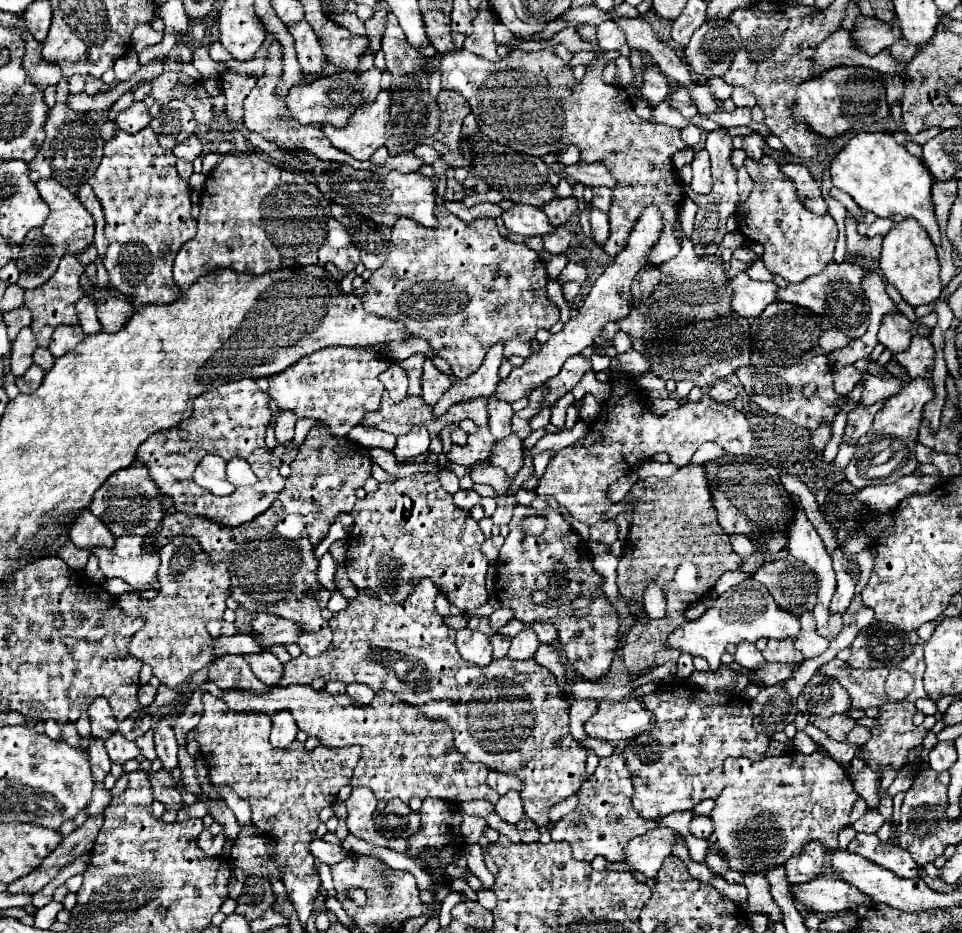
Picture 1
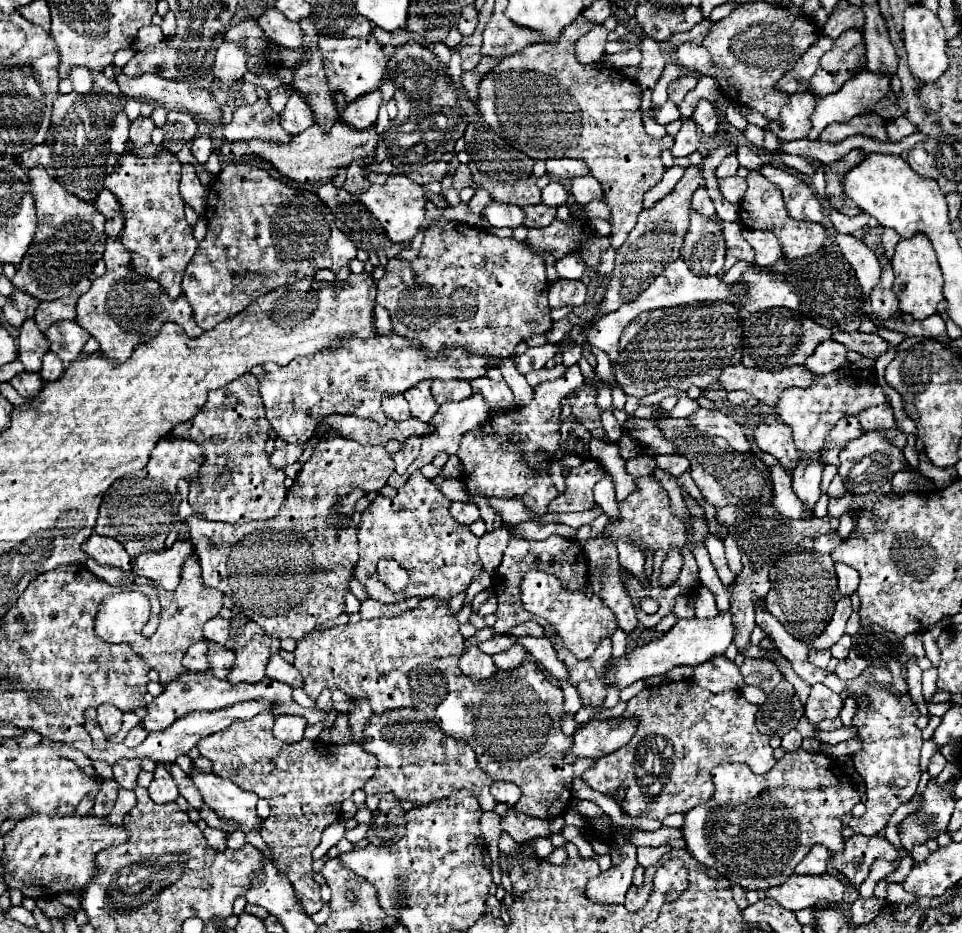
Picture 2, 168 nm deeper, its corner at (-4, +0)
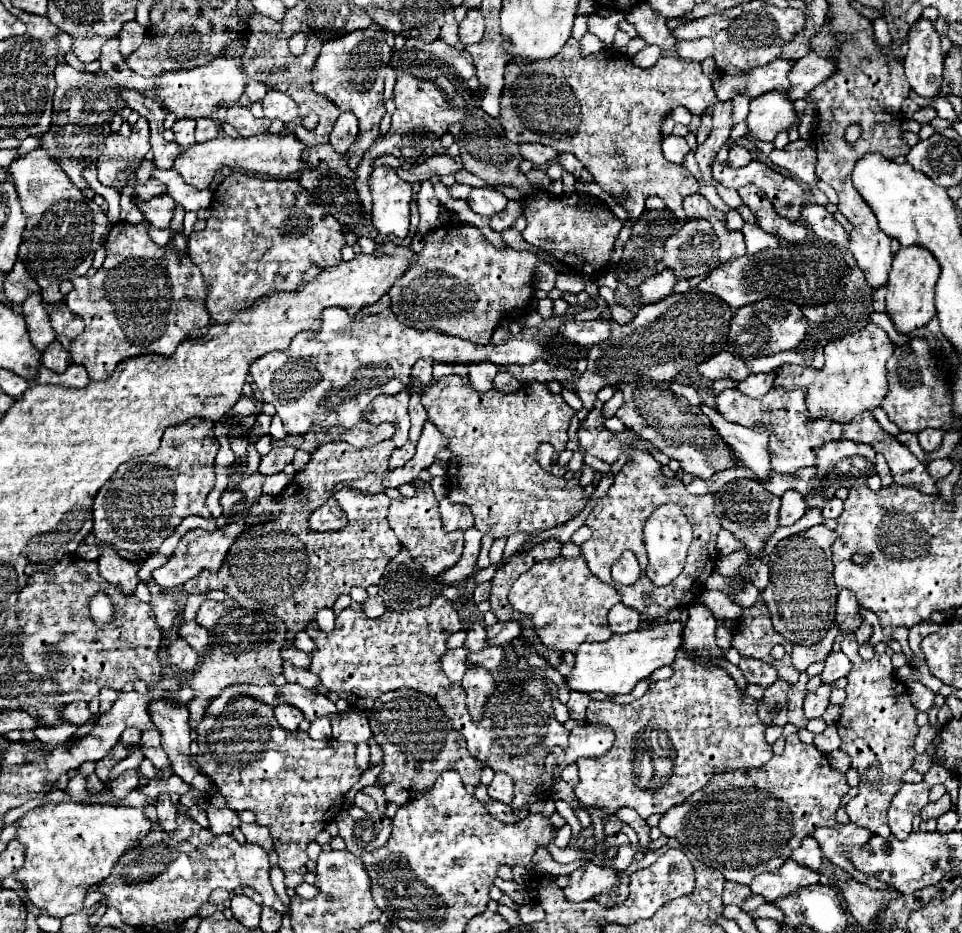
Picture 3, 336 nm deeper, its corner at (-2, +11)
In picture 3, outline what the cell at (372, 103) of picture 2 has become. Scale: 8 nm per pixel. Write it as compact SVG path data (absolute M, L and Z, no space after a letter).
M344 112L338 116L334 130L330 134L330 144L336 152L348 152L348 148L352 146L352 140L356 140L358 136L358 124L356 124L356 116L352 116L352 112Z

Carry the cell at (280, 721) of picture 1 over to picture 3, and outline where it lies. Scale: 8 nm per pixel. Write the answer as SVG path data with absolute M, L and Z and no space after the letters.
M290 704L276 706L276 708L274 708L274 714L276 714L278 724L280 724L284 730L298 730L298 724L304 720L304 714L302 714L296 706L290 706Z

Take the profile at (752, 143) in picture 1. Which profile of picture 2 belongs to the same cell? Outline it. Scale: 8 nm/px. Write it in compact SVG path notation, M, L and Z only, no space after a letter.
M740 145L738 147L738 151L736 151L736 155L738 155L738 161L740 161L740 165L744 165L746 169L756 169L758 171L758 167L762 167L764 163L762 163L762 159L760 159L760 153L758 151L754 151L752 147L748 147L748 145Z

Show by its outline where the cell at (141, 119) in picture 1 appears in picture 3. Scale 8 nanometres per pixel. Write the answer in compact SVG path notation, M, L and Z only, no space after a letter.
M138 118L138 122L130 126L128 138L120 138L116 133L109 134L105 140L104 153L96 161L98 180L104 186L122 192L126 182L118 178L118 172L124 172L128 178L134 174L150 150L148 136L150 132L146 118Z

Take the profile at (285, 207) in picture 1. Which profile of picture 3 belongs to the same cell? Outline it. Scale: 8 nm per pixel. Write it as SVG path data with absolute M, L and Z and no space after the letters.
M234 172L214 192L206 228L202 232L190 234L188 256L194 264L198 264L208 284L206 308L210 316L224 324L232 322L236 312L250 308L256 300L272 292L294 292L310 266L326 268L340 264L340 250L344 244L346 240L338 220L324 212L324 208L314 202L312 194L304 190L298 180L274 180Z

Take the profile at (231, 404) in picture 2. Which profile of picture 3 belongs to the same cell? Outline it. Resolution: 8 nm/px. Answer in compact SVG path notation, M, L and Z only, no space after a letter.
M242 472L242 482L240 482L240 492L244 492L244 500L258 500L262 496L262 484L264 476L256 474L246 474Z

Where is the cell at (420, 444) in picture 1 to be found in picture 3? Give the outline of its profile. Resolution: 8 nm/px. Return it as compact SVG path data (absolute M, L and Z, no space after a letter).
M406 442L402 448L396 448L392 452L392 458L390 458L390 470L406 466L406 462L414 456L414 450L416 450L416 446L412 442Z

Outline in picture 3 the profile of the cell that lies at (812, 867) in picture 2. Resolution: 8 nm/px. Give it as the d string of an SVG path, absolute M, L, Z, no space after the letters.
M806 836L802 840L802 846L796 848L796 852L792 852L792 858L810 870L818 870L822 864L820 846L816 844L816 840L812 840L812 836Z

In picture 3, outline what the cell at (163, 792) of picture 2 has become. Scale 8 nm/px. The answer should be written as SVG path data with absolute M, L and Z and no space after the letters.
M160 794L160 802L156 806L158 810L158 824L164 832L176 832L176 806L168 798L168 794Z

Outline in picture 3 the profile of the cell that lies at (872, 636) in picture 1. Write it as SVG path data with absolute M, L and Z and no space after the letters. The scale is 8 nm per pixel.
M830 652L828 658L824 660L824 670L820 674L820 680L824 684L834 684L838 678L848 676L850 672L850 660L848 656L844 656L842 652Z

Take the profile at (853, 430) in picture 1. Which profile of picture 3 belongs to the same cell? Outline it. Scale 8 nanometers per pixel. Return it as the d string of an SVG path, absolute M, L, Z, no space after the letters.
M738 388L736 390L724 390L716 398L716 412L722 414L724 420L766 432L770 442L768 442L768 452L770 452L770 466L774 472L780 474L794 474L798 468L804 466L814 466L816 458L814 452L826 444L828 440L840 438L842 424L830 422L828 418L810 418L806 410L806 390L796 388L796 390L786 390L786 388L770 388L770 392L764 398L750 398L742 394Z

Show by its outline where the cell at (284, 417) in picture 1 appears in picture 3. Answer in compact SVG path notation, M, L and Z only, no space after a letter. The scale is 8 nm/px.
M274 446L266 456L262 456L262 462L260 462L260 468L258 472L264 474L264 476L270 476L270 474L278 474L284 470L284 466L288 466L294 458L294 448L288 448L288 446Z

